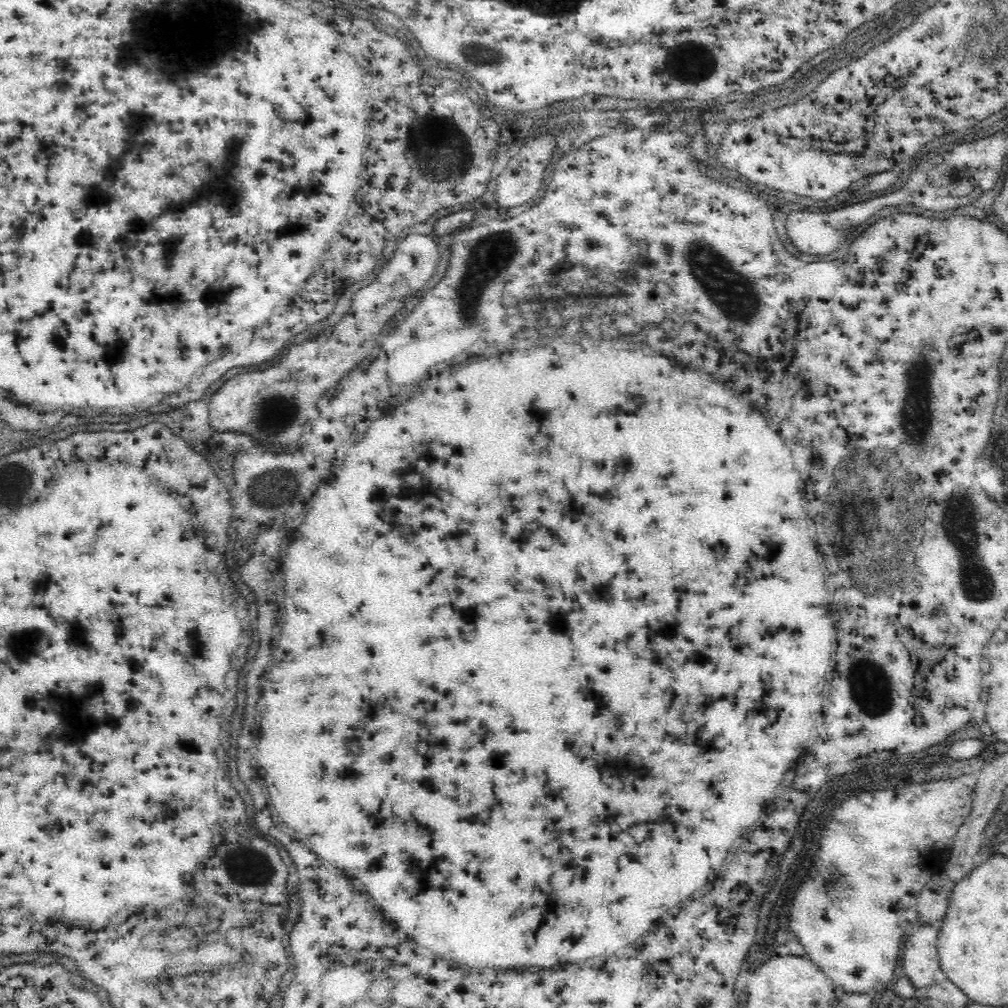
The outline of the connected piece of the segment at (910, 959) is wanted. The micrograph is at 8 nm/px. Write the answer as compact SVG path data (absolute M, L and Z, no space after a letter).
M922 924L904 940L904 962L900 974L907 976L914 988L928 988L936 983L936 973L941 971L937 953L938 928Z

